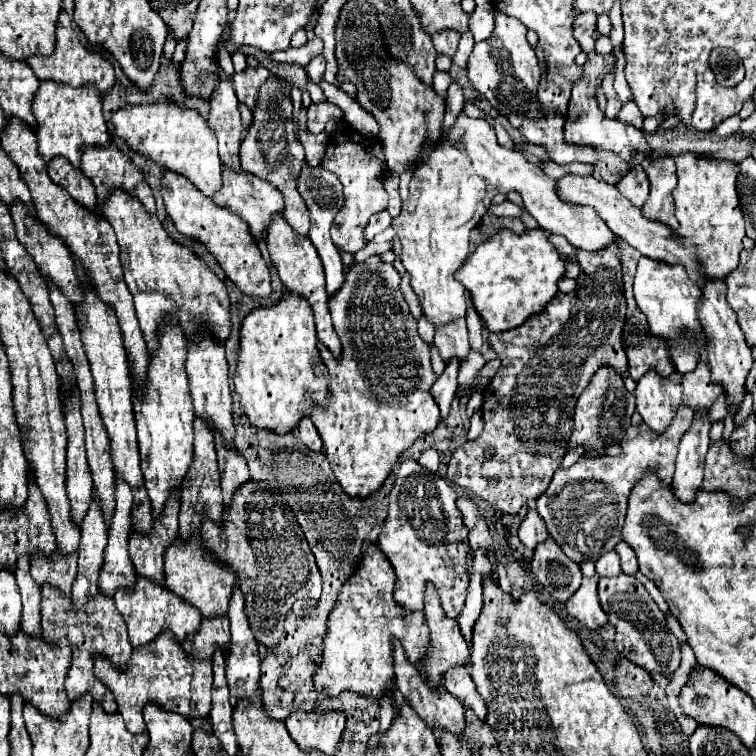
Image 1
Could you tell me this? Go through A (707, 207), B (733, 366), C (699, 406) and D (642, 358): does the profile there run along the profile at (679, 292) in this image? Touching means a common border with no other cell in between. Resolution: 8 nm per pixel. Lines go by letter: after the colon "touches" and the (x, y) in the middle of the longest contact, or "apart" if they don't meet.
A: touches (675, 264)
B: touches (700, 320)
C: touches (691, 371)
D: touches (659, 338)

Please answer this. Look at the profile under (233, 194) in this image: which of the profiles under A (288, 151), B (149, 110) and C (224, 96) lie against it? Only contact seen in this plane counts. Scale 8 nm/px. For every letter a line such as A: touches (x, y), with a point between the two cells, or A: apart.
A: touches (269, 184)
B: touches (222, 183)
C: touches (232, 170)

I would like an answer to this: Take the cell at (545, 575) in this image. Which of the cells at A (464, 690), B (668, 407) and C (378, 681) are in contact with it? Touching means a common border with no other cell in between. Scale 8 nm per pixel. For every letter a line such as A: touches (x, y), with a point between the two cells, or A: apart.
A: apart
B: apart
C: apart

